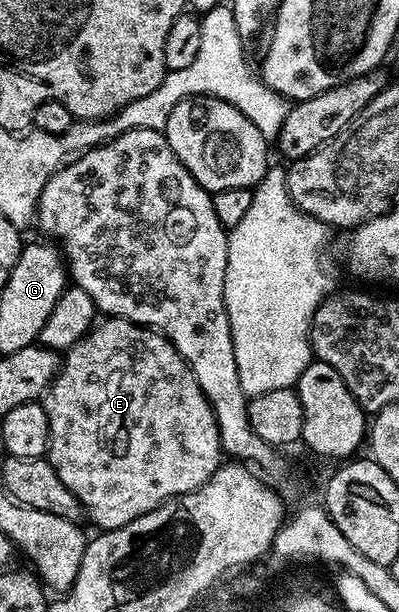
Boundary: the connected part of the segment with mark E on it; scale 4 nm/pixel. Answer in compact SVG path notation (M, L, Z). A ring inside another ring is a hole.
M120 316L103 318L103 321L100 319L90 331L87 331L79 341L66 350L59 366L59 374L45 393L45 407L51 435L51 443L47 445L46 459L51 461L57 478L61 478L61 482L65 482L65 486L69 486L73 495L82 502L86 519L88 521L91 519L99 530L120 528L149 514L174 496L195 492L202 484L209 482L209 478L213 478L213 474L219 469L225 456L211 403L201 390L185 358L181 358L179 351L160 332L156 332L153 328L145 328L142 324L134 324L131 320L123 320Z

